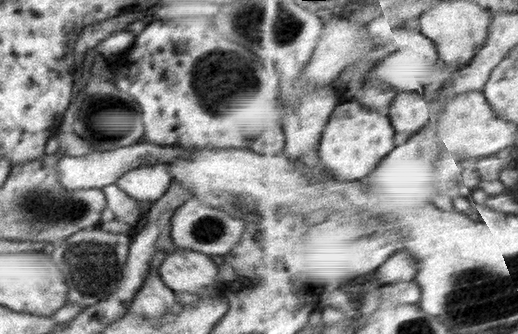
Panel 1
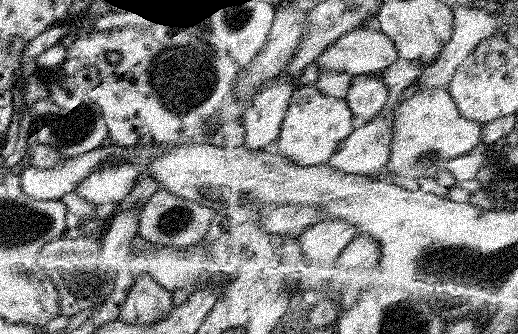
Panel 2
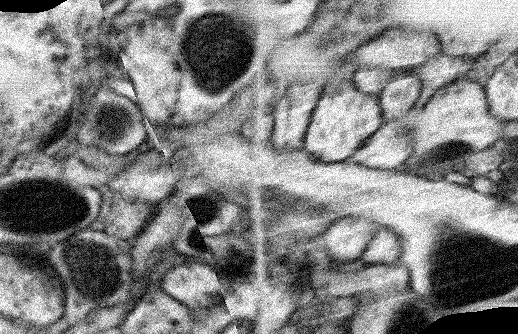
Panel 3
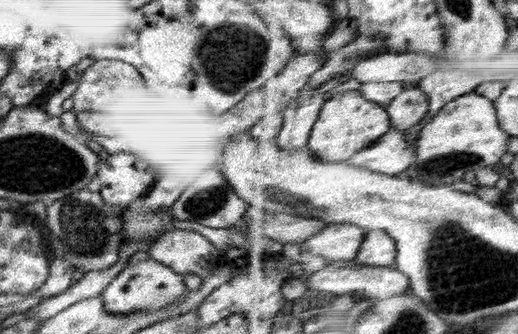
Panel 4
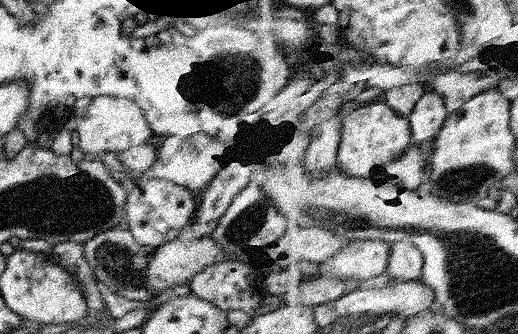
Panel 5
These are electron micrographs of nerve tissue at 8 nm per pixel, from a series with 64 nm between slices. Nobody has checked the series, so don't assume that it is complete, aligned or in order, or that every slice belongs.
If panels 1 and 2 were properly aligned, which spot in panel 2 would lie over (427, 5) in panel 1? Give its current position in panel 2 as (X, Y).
(385, 4)

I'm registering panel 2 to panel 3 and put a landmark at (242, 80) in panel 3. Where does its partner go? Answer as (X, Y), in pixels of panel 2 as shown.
(210, 103)

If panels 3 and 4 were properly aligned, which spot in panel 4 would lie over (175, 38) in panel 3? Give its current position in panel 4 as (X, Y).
(188, 43)

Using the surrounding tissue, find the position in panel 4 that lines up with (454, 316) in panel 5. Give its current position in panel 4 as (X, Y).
(430, 310)

